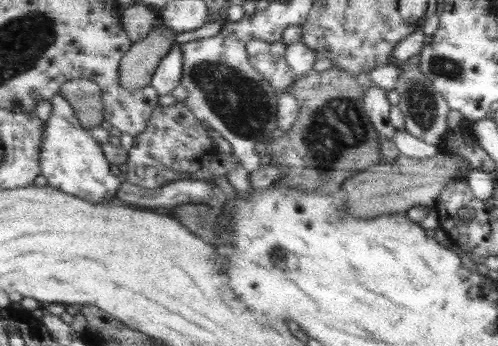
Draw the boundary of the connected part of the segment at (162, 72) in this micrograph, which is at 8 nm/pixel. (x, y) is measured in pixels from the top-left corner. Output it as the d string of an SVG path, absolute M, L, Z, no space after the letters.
M176 45L160 60L156 71L153 73L150 86L159 95L171 93L180 85L181 71L183 68L183 55L180 46Z

